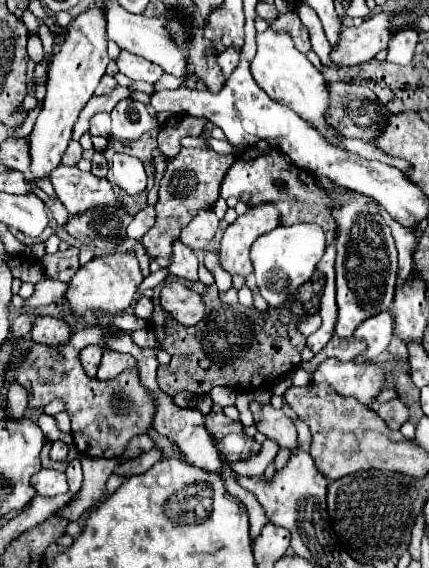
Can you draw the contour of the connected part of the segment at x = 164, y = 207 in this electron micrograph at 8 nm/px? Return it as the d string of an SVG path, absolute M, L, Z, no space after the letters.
M182 148L170 162L164 178L160 180L160 200L156 204L156 224L144 234L142 242L152 258L168 258L172 254L172 242L180 236L180 230L200 212L214 206L220 196L220 184L228 168L234 164L232 154L218 154L208 148Z

